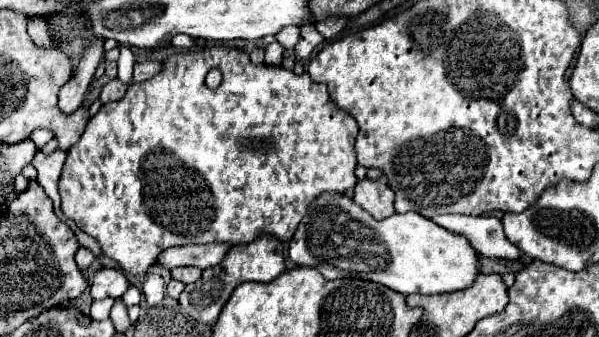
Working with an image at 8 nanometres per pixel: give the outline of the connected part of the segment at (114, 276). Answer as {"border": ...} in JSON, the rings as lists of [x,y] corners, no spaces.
{"border":[[[100,269],[94,279],[92,279],[92,285],[90,285],[90,295],[94,301],[100,301],[100,299],[106,299],[106,297],[120,297],[124,295],[128,289],[128,279],[122,271],[116,271],[116,269]]]}

